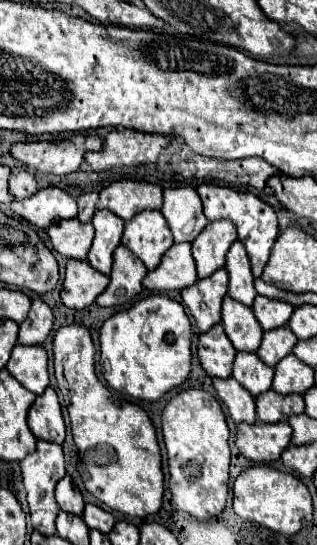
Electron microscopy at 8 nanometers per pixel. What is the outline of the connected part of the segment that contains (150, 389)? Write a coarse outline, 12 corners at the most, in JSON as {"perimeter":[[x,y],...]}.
{"perimeter":[[148,296],[104,322],[110,388],[156,402],[190,376],[182,304]]}

